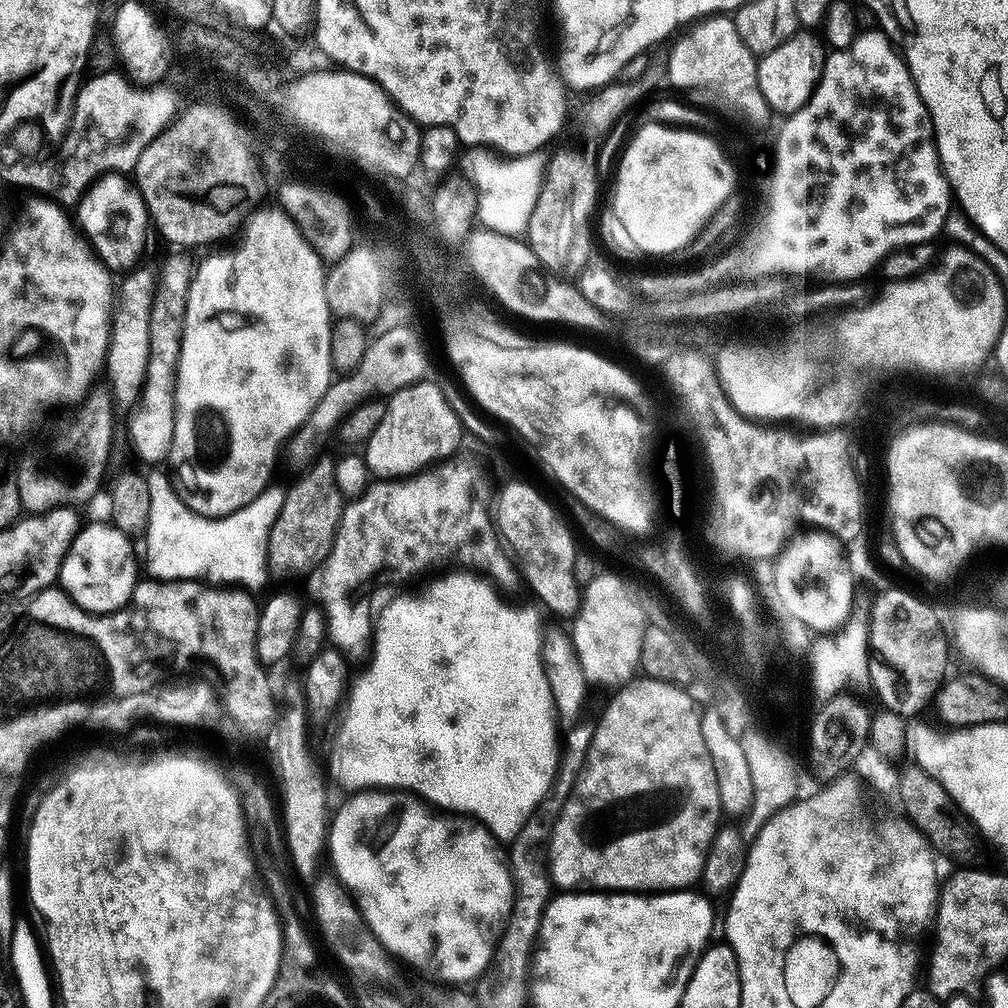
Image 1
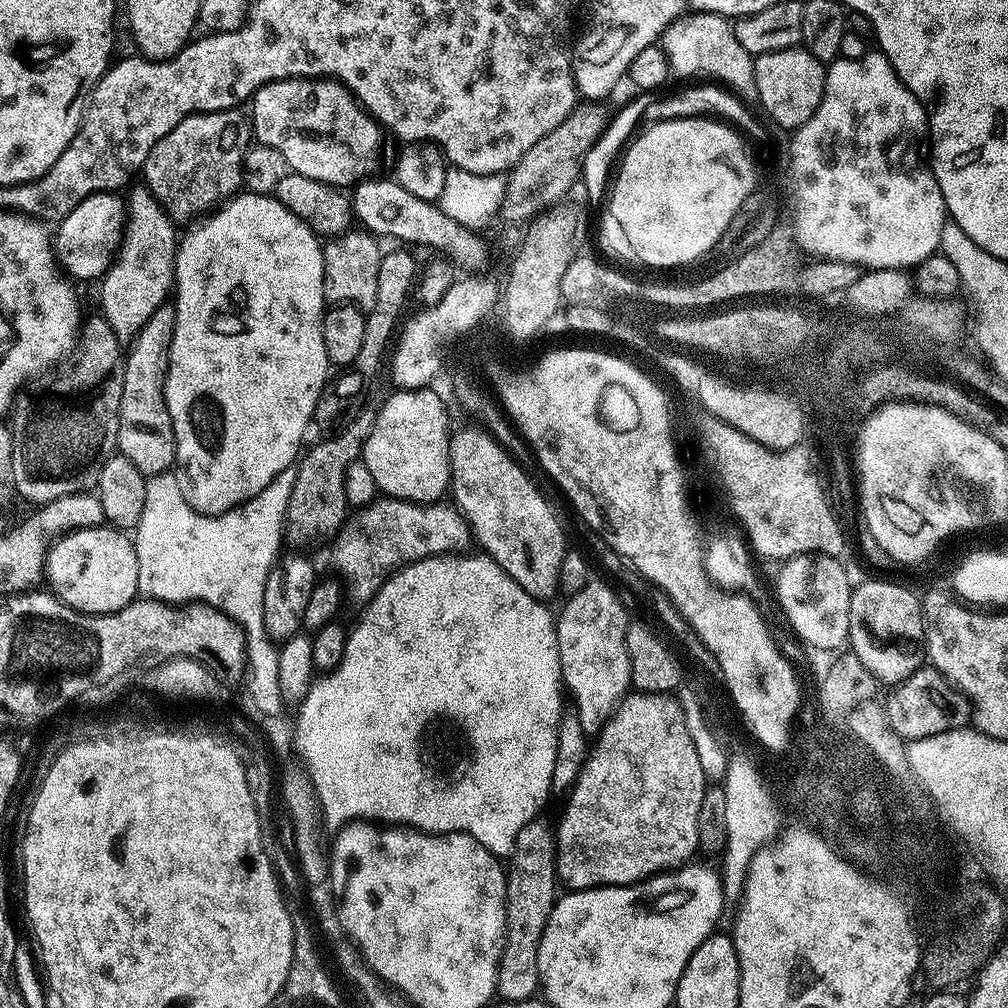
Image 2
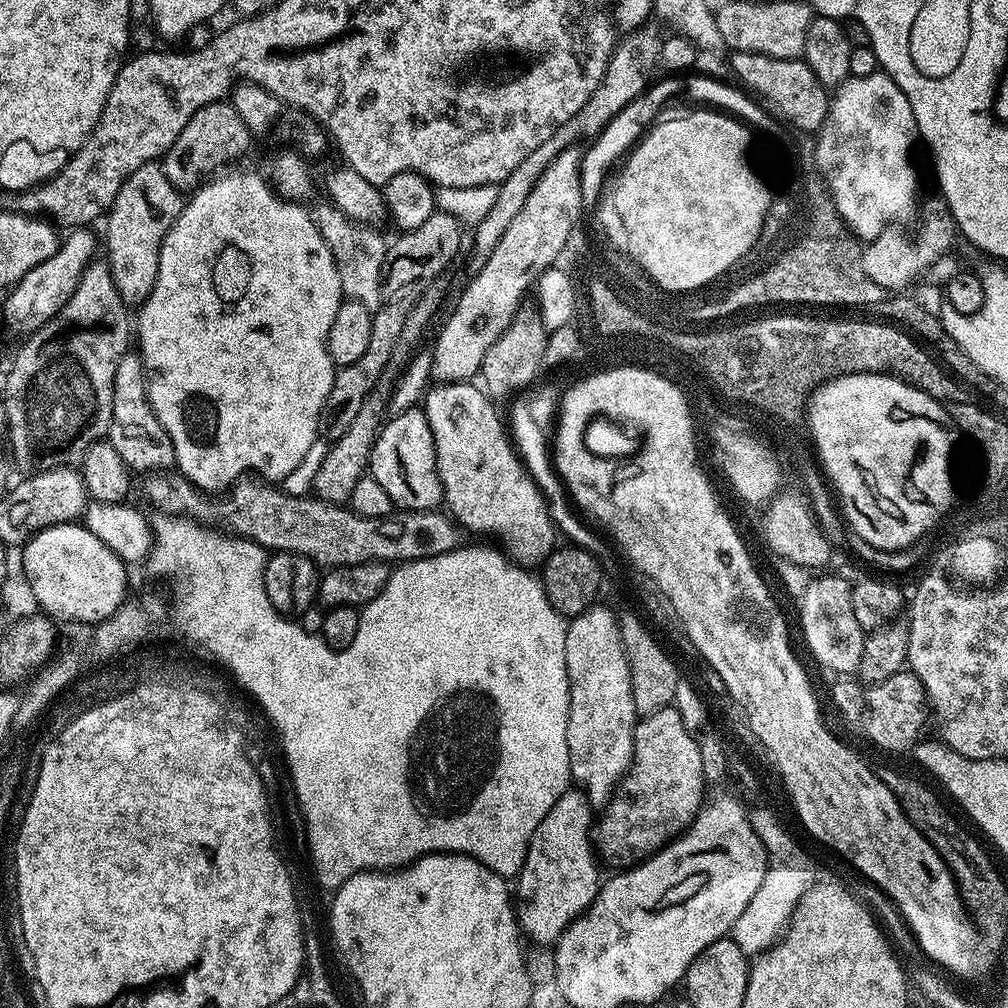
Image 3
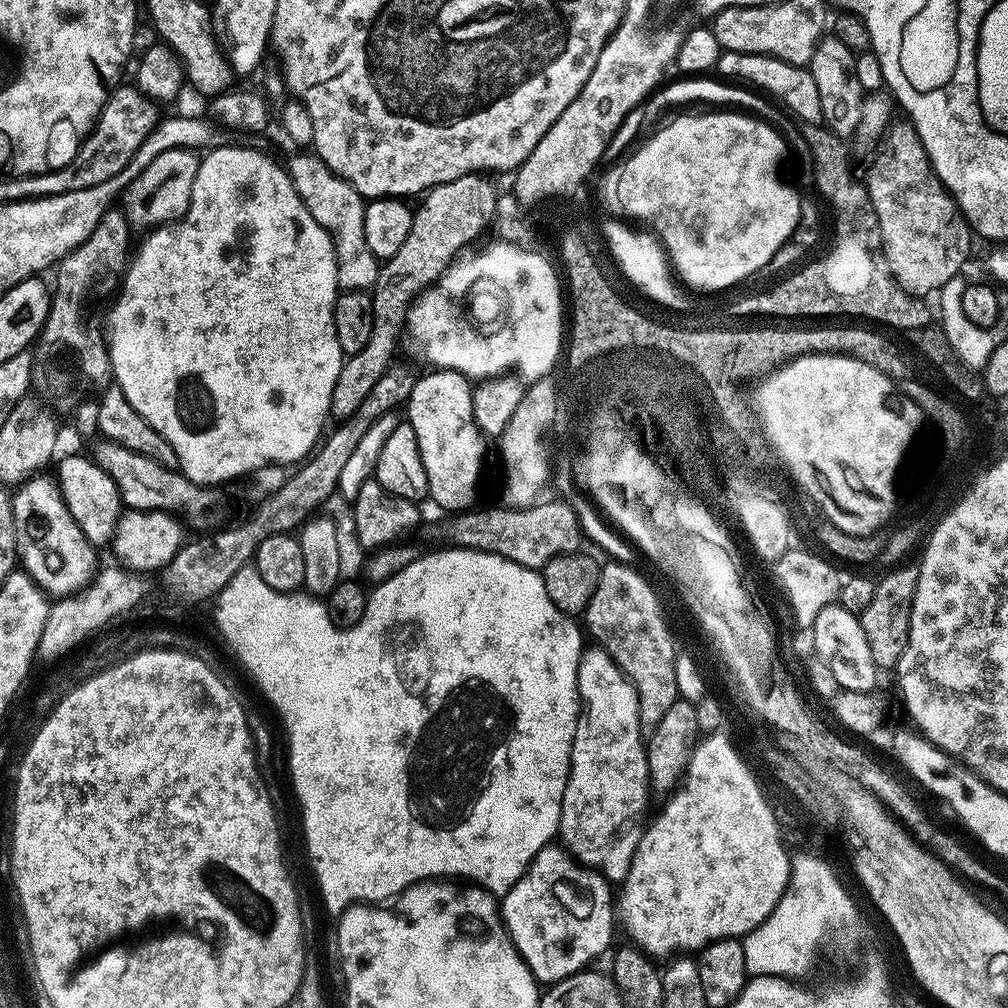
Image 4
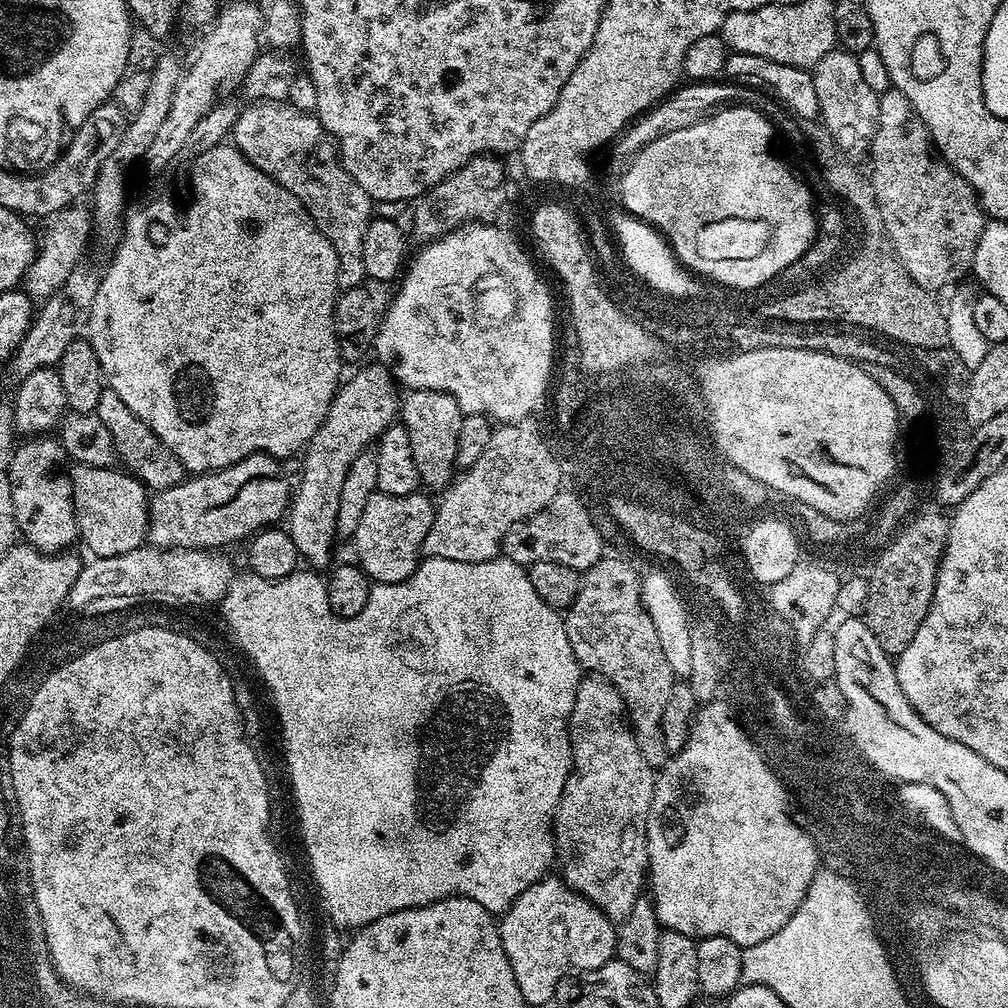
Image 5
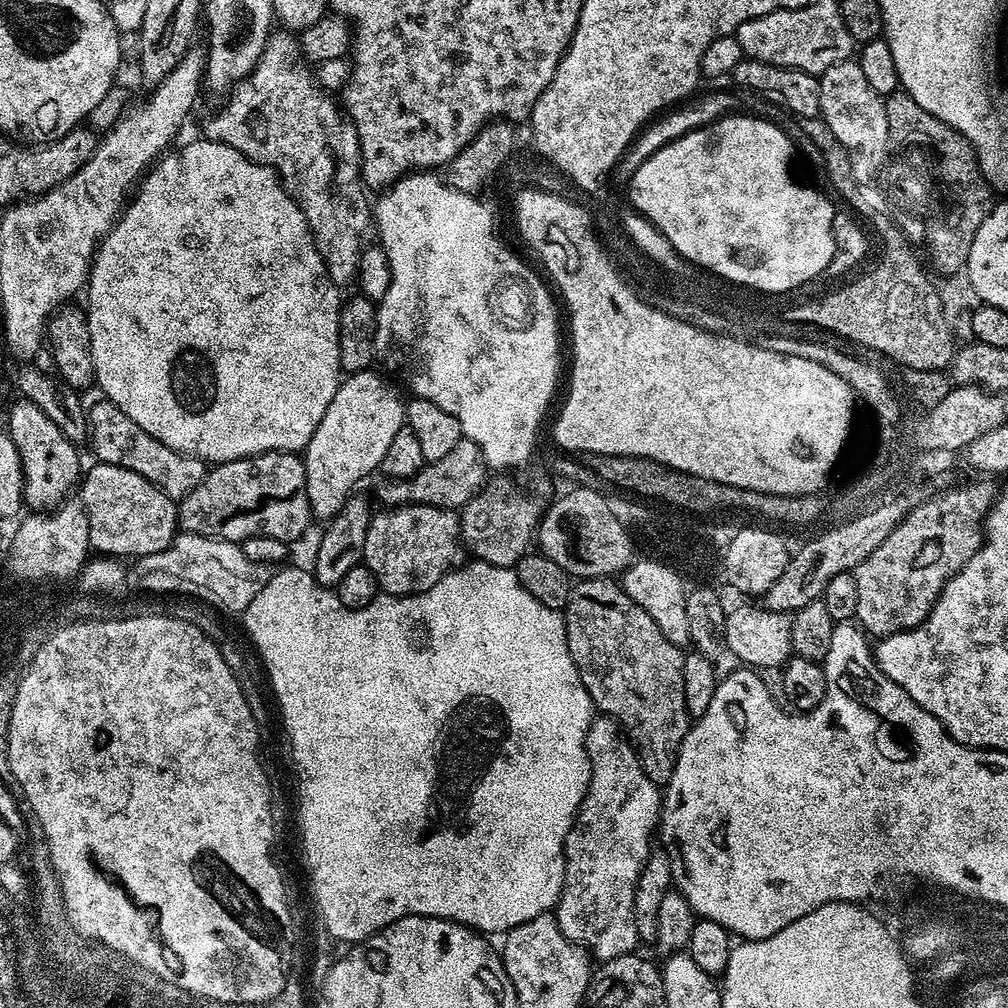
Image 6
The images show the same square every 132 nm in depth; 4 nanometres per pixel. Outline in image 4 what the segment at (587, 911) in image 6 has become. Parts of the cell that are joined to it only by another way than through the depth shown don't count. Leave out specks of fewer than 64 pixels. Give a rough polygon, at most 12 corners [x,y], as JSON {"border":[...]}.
{"border":[[599,646],[582,707],[558,840],[610,882],[646,827],[638,694]]}

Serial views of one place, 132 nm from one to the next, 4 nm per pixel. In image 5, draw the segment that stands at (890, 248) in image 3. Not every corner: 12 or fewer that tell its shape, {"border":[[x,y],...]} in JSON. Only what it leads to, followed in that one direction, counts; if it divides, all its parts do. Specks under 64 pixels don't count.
{"border":[[879,93],[870,181],[901,266],[972,272],[986,213],[906,94]]}

